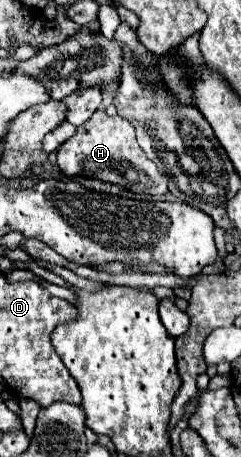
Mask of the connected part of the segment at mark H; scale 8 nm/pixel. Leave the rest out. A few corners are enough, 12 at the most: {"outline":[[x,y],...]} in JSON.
{"outline":[[96,110],[58,148],[66,176],[162,196],[134,126]]}

